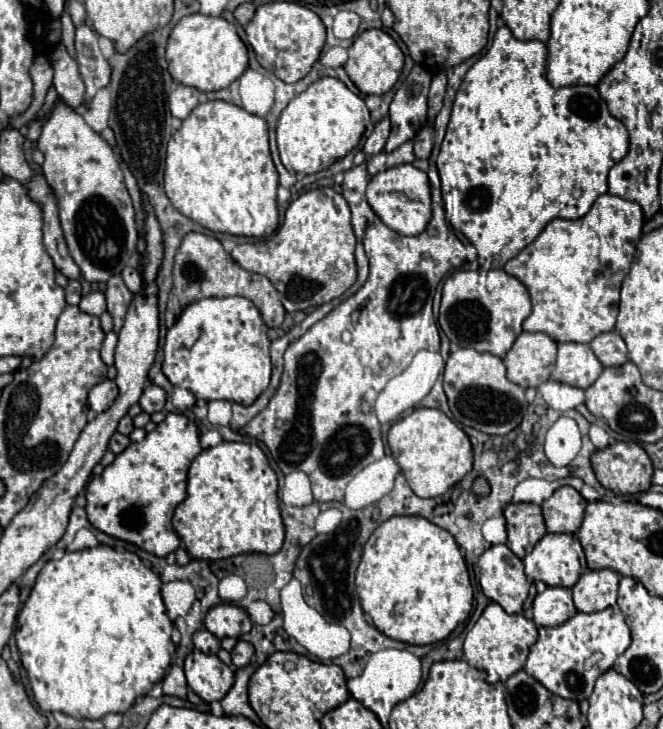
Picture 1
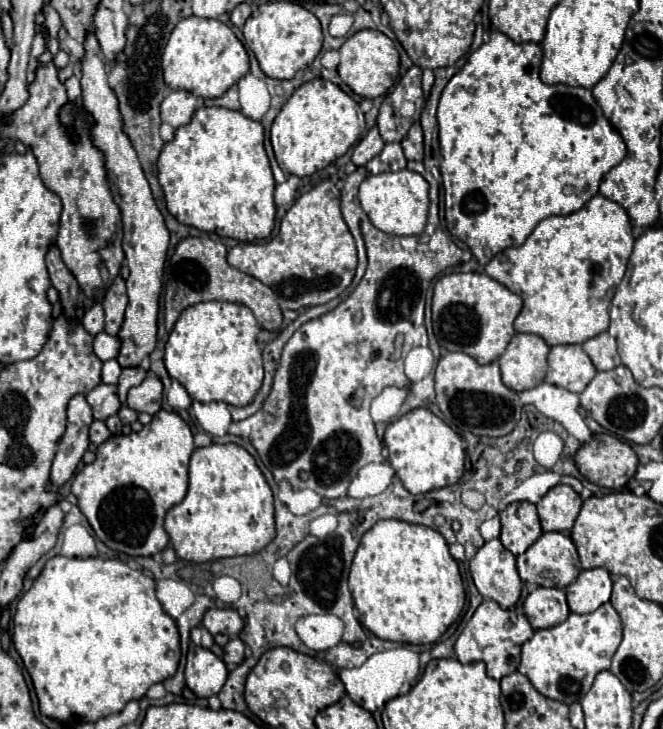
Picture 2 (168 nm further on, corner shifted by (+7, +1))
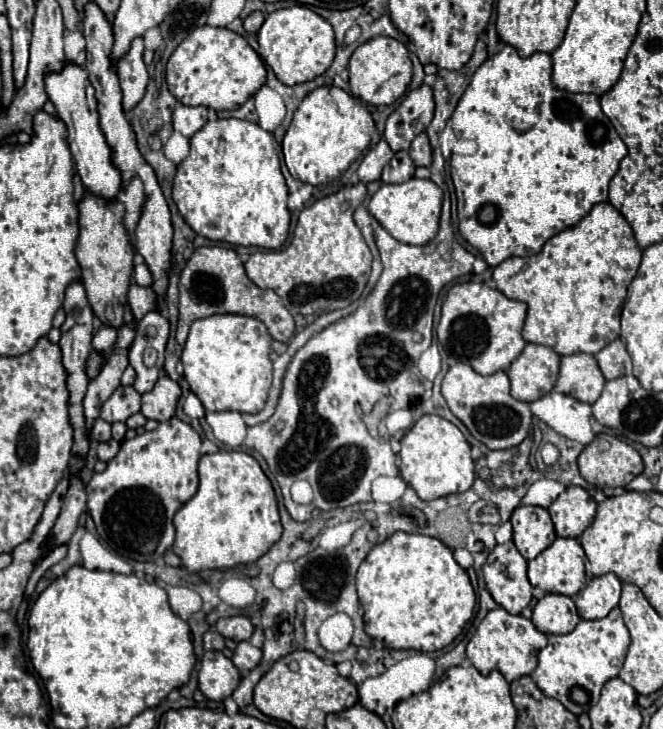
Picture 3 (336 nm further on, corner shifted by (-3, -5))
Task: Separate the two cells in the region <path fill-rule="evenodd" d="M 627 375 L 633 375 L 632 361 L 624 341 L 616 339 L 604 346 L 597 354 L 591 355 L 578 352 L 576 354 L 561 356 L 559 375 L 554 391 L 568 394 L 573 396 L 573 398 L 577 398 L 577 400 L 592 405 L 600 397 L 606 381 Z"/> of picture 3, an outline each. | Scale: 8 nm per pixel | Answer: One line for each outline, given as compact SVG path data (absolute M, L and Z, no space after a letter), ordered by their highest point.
M613 340L593 355L606 381L633 375L632 361L623 340Z
M578 352L561 356L559 375L554 391L568 394L587 404L596 403L606 379L594 355Z

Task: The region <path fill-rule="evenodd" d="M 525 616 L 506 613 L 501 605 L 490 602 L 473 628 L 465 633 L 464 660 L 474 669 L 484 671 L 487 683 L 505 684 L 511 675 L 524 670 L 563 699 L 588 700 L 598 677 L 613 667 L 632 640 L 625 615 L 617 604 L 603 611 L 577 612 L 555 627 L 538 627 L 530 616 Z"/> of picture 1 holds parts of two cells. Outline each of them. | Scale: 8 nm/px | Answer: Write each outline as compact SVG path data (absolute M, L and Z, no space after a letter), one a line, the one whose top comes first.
M490 602L473 628L465 633L462 648L464 660L474 669L484 671L487 683L505 684L511 675L524 670L529 650L538 638L538 625L535 625L530 616L527 619L525 616L525 613L506 613L501 605Z
M616 604L603 611L577 612L565 623L555 627L538 627L537 642L529 650L524 671L563 699L577 702L588 700L598 677L613 667L617 657L631 643L630 630L624 616Z

